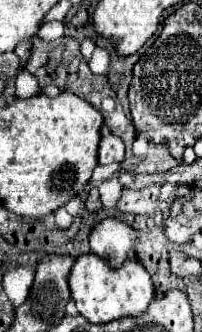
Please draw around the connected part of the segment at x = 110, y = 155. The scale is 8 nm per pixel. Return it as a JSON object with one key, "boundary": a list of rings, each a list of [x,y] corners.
{"boundary":[[[113,134],[103,136],[99,144],[99,164],[113,164],[123,160],[125,160],[125,144],[121,142],[121,138]]]}

